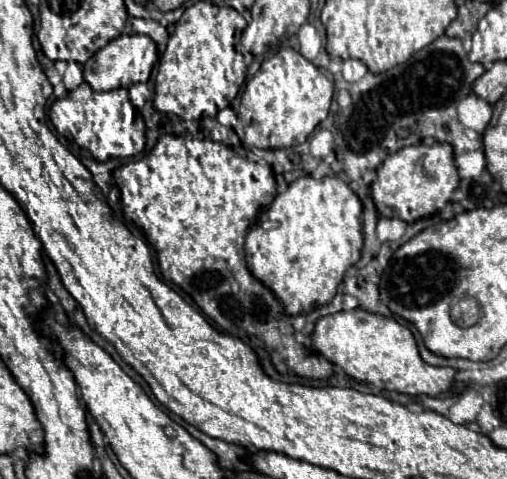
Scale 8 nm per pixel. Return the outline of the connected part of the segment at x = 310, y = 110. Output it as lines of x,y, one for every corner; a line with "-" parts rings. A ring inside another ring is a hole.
282,47
274,57
262,63
241,95
238,115
244,121
243,143
258,149
286,149
304,143
316,125
326,119
332,95
334,83
330,77
292,47

